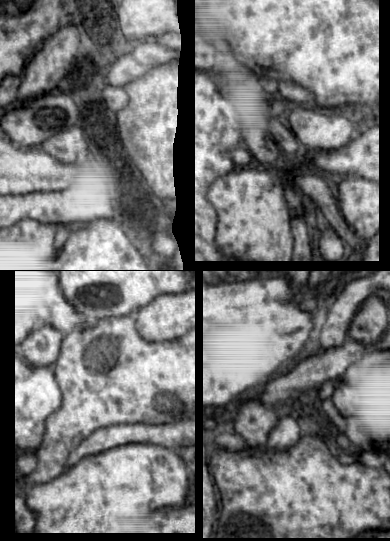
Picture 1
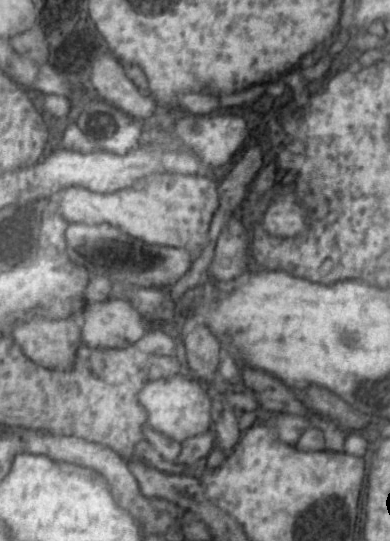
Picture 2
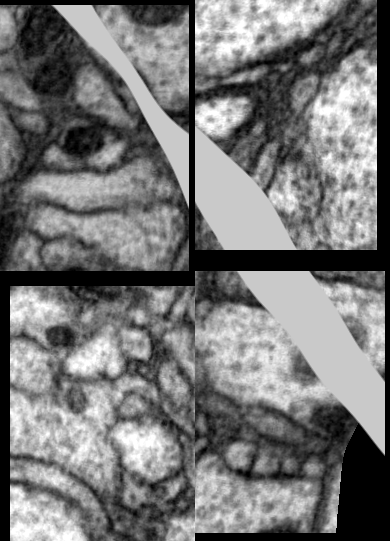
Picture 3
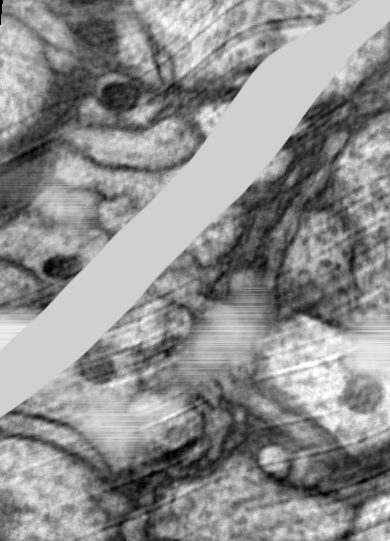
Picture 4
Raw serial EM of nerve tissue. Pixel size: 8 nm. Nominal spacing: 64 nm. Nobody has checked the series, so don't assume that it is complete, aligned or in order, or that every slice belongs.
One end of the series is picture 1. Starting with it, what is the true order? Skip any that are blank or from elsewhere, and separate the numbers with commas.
1, 4, 3, 2

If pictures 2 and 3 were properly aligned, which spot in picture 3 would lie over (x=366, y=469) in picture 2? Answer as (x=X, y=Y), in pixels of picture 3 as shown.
(x=324, y=493)

